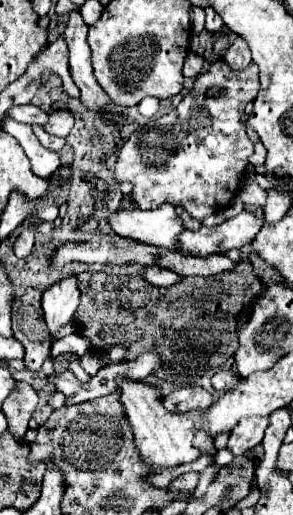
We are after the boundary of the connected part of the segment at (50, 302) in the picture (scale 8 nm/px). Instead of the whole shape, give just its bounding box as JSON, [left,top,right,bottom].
[42,275,80,333]

